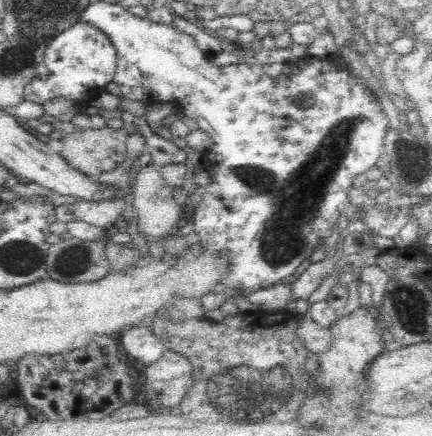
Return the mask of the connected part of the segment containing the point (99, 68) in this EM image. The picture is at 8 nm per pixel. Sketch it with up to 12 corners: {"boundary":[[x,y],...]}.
{"boundary":[[92,24],[46,47],[24,100],[88,104],[113,81],[117,51]]}

